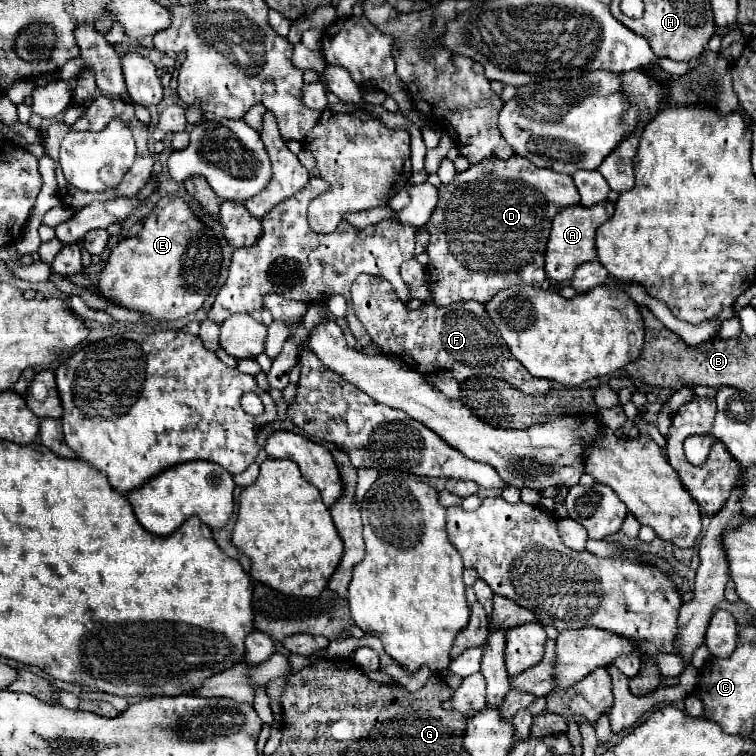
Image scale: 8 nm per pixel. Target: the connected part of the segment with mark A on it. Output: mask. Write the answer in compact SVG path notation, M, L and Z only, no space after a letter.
M610 202L610 212L608 212L608 204L598 204L598 206L566 206L552 222L552 230L550 230L550 238L546 244L546 274L548 278L556 280L556 282L564 282L570 280L576 272L576 268L584 262L596 260L596 228L600 224L604 224L610 216L614 214L614 204Z

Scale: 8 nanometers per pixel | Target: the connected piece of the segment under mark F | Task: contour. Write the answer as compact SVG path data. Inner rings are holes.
M362 274L352 284L352 304L358 320L366 326L374 344L384 352L400 356L408 366L420 374L432 374L448 370L458 382L472 376L494 376L506 380L510 386L524 394L546 394L552 388L550 380L534 378L514 360L504 344L498 328L488 318L480 302L454 302L450 306L424 306L408 310L392 290L392 284L384 278Z

